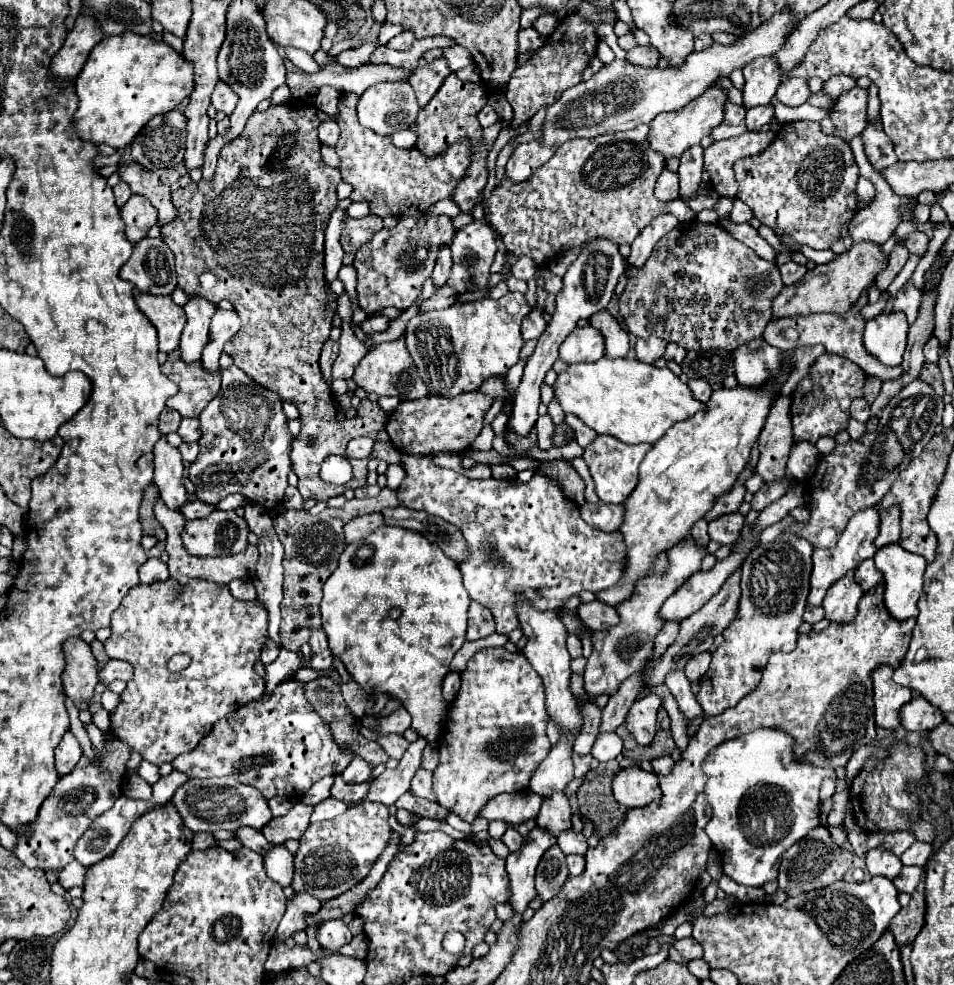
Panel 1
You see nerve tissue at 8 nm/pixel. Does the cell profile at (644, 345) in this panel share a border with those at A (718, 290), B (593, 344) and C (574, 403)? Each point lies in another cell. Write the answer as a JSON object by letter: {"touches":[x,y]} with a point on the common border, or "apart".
{"A":{"touches":[653,334]},"B":"apart","C":{"touches":[643,361]}}

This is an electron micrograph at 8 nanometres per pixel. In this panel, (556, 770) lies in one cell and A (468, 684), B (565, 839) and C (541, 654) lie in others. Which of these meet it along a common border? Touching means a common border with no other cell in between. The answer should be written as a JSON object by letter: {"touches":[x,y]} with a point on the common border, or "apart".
{"A":{"touches":[538,766]},"B":"apart","C":{"touches":[568,732]}}

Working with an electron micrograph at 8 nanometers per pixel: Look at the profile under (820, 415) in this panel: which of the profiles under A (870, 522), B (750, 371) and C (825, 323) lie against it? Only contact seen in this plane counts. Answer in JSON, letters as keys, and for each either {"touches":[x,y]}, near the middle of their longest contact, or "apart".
{"A":"apart","B":"apart","C":{"touches":[849,360]}}

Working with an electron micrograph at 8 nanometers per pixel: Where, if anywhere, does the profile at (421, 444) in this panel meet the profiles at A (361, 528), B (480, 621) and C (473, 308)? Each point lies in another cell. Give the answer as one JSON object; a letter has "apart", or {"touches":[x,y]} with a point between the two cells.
{"A":"apart","B":"apart","C":{"touches":[454,396]}}

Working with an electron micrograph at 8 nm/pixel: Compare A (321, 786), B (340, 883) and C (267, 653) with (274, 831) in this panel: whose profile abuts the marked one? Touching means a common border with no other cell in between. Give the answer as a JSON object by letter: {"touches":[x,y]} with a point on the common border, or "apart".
{"A":{"touches":[305,803]},"B":{"touches":[304,832]},"C":"apart"}

